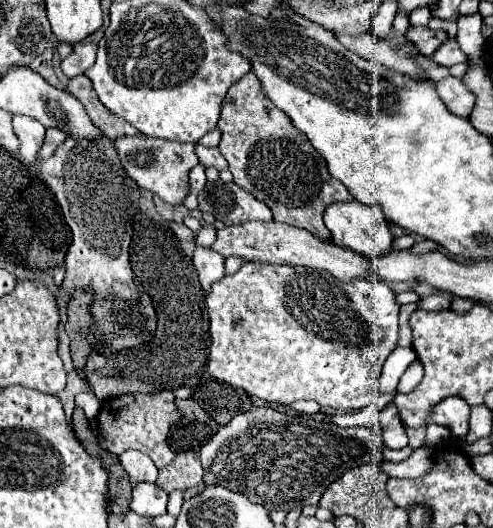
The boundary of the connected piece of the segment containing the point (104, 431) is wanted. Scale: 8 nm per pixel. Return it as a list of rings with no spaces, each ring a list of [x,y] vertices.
[[[160,391],[154,395],[122,395],[116,399],[110,399],[102,405],[102,411],[98,415],[98,439],[100,445],[114,455],[122,455],[126,449],[138,449],[146,453],[158,467],[168,465],[174,461],[178,455],[170,445],[168,445],[168,429],[180,419],[180,413],[174,407],[174,395],[172,391]]]

